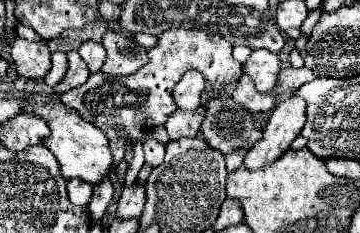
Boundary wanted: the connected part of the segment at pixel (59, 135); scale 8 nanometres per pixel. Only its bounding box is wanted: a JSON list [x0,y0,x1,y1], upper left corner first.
[24,94,112,186]

